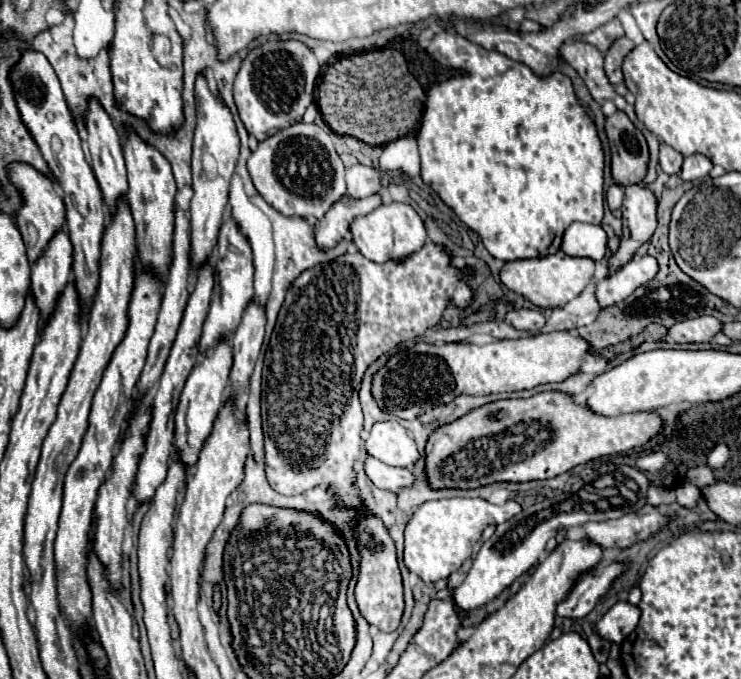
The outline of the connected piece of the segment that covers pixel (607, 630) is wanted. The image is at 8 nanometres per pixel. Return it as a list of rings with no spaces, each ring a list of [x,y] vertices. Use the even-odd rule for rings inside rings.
[[[631,603],[613,605],[599,621],[595,621],[595,635],[611,643],[623,643],[623,639],[635,629],[639,621],[639,607]]]

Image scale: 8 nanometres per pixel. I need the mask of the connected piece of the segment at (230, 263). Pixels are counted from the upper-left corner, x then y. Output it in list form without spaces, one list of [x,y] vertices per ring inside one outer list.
[[[231,213],[227,215],[225,223],[221,225],[217,247],[219,249],[217,249],[217,255],[215,255],[215,271],[217,271],[217,293],[219,293],[219,299],[211,301],[211,309],[209,309],[205,327],[203,327],[201,351],[211,349],[217,343],[217,339],[231,335],[231,331],[239,325],[241,315],[243,315],[247,303],[253,297],[255,265],[253,265],[251,245],[247,241],[247,237],[243,237],[243,233],[241,233],[237,221],[231,217]]]

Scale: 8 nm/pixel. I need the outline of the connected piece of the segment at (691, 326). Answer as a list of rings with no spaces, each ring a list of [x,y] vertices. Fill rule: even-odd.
[[[715,317],[687,319],[669,329],[669,339],[677,345],[685,343],[709,343],[717,333],[723,331],[723,323]]]

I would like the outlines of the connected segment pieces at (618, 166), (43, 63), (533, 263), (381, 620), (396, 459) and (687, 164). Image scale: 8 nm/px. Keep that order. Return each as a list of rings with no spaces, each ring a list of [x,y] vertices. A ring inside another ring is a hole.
[[[617,111],[607,117],[605,133],[611,147],[613,181],[619,185],[643,181],[647,173],[649,149],[641,131],[631,123],[631,119],[623,111]]]
[[[33,49],[21,51],[21,59],[9,71],[9,79],[11,79],[11,85],[15,85],[15,103],[21,113],[21,119],[25,127],[29,129],[33,141],[37,143],[43,159],[47,161],[49,169],[53,171],[65,195],[63,197],[65,215],[67,215],[65,225],[73,243],[73,281],[81,295],[83,313],[87,315],[99,283],[99,245],[101,245],[105,217],[107,217],[103,193],[99,189],[93,169],[85,161],[81,137],[73,123],[73,115],[69,111],[59,79],[55,77],[55,71],[51,69],[47,57],[43,57],[43,53]],[[53,139],[57,139],[57,145],[53,145]]]
[[[563,251],[555,255],[547,255],[541,259],[523,259],[523,261],[507,261],[501,269],[501,283],[515,291],[517,295],[523,295],[527,301],[531,301],[535,307],[541,309],[555,309],[567,305],[571,299],[583,293],[583,289],[593,279],[595,261],[587,257],[569,257]]]
[[[367,517],[357,527],[359,549],[361,549],[361,575],[355,587],[355,599],[361,615],[381,631],[395,631],[401,623],[405,601],[403,601],[403,583],[397,567],[397,555],[393,539],[377,517]]]
[[[397,421],[375,423],[365,439],[365,449],[371,457],[393,467],[409,467],[419,457],[415,441]]]
[[[689,155],[683,159],[683,167],[679,171],[679,177],[683,177],[683,181],[695,181],[695,179],[701,179],[705,175],[709,175],[711,171],[711,161],[705,157],[705,155]]]

